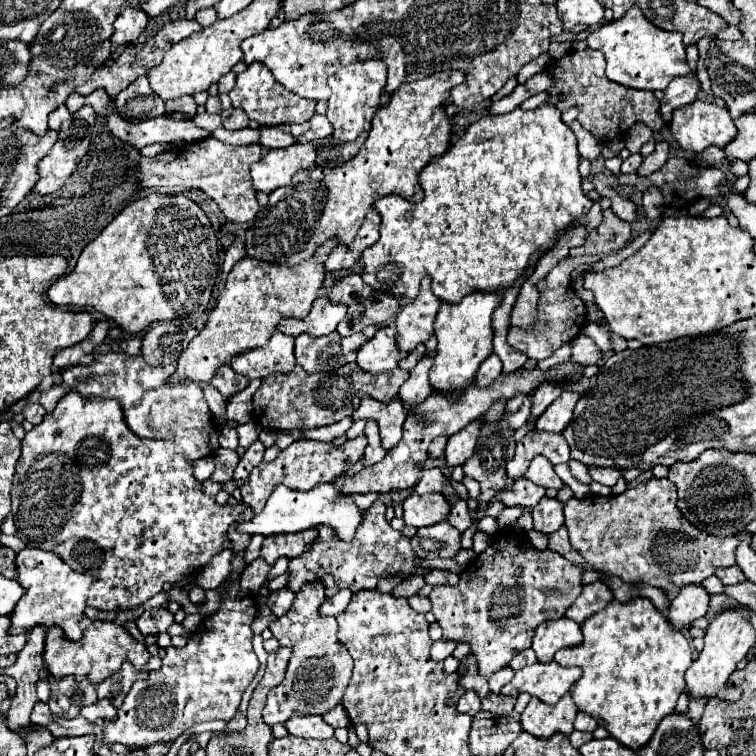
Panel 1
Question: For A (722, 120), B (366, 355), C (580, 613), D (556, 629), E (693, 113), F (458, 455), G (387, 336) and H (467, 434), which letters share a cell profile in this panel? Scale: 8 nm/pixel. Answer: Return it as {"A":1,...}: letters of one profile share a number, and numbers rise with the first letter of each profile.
{"A":1,"B":2,"C":3,"D":4,"E":1,"F":5,"G":2,"H":5}

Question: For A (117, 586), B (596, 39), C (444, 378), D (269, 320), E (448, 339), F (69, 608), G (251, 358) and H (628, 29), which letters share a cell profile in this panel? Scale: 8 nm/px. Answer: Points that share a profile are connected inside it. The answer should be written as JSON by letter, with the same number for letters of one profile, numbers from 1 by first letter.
{"A":1,"B":2,"C":3,"D":4,"E":3,"F":5,"G":6,"H":2}

